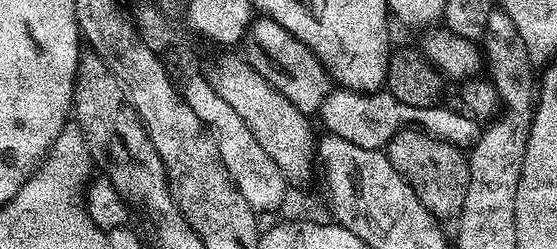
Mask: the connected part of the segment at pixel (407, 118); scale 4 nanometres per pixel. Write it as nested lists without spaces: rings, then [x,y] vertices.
[[[346,89],[332,90],[327,95],[317,112],[318,118],[323,118],[326,134],[336,135],[352,145],[361,145],[361,149],[373,149],[378,151],[386,148],[387,142],[404,130],[408,125],[433,136],[435,139],[443,139],[449,145],[460,149],[470,149],[479,140],[481,130],[480,120],[464,113],[462,110],[450,111],[444,105],[434,107],[414,107],[397,101],[386,90],[378,91],[348,91]]]

